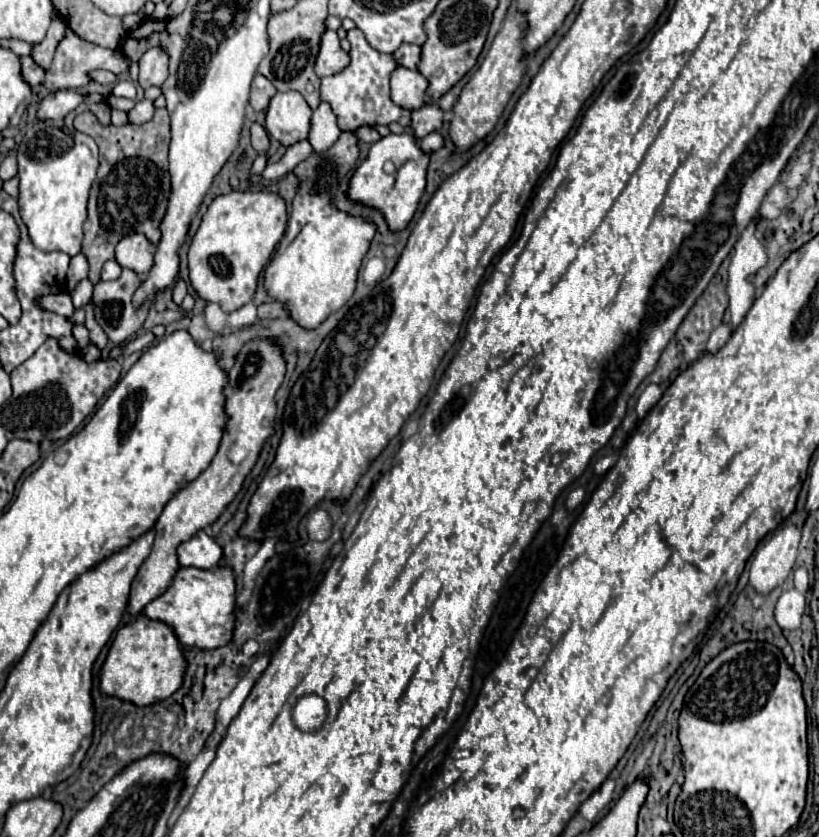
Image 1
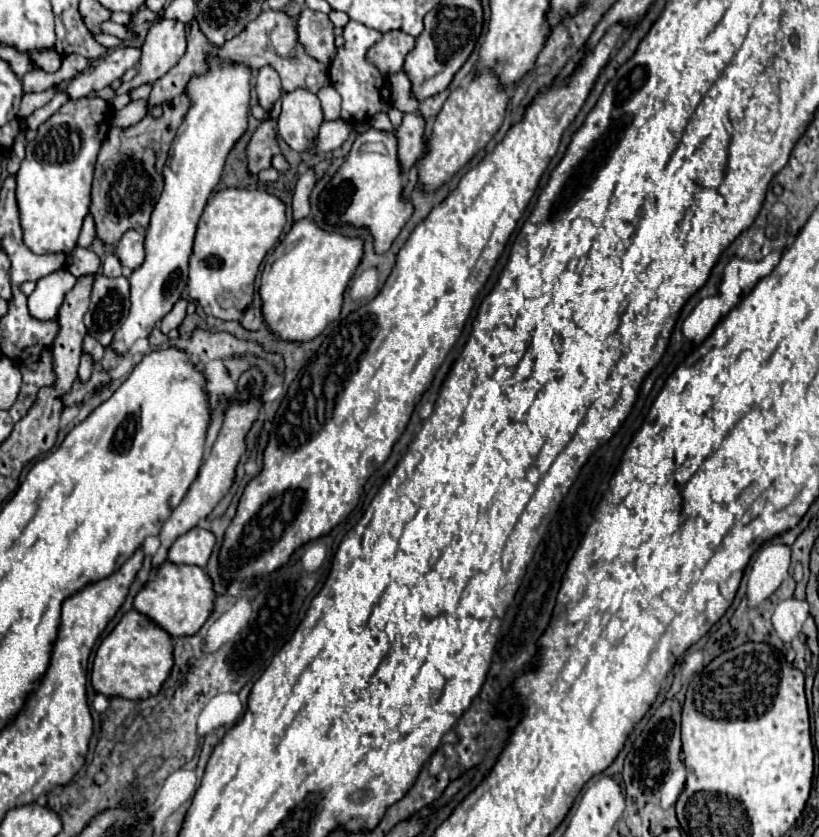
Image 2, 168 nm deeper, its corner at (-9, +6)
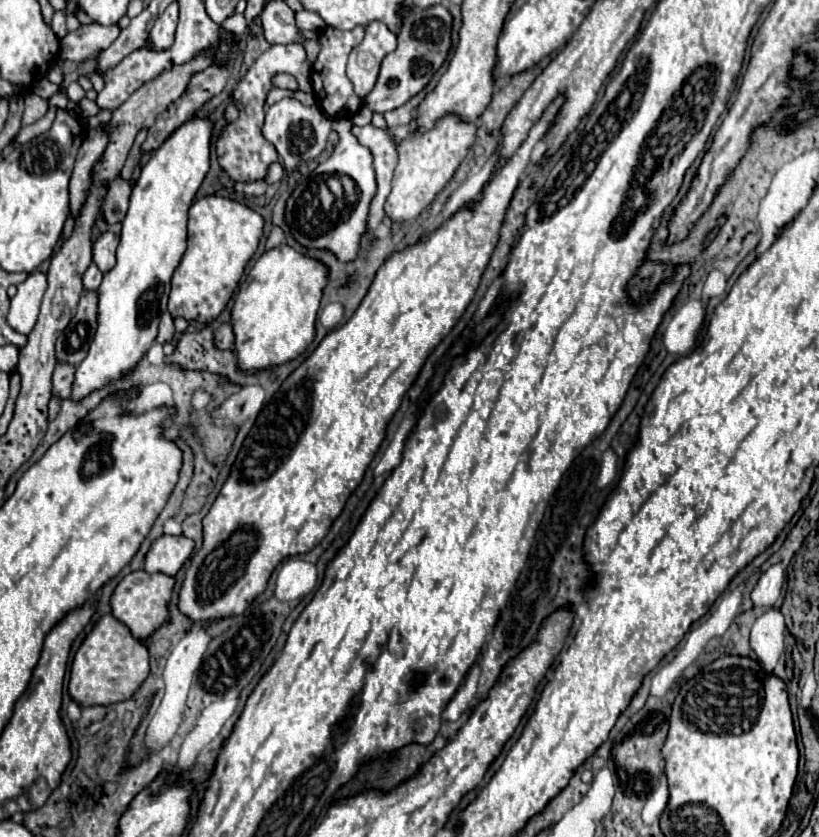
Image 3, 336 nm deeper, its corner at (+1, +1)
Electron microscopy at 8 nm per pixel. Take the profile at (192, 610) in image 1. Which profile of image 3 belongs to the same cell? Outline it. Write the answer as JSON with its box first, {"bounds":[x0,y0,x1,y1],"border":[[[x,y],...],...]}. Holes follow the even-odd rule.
{"bounds":[110,571,174,639],"border":[[[132,571],[128,573],[114,589],[110,597],[112,615],[122,621],[136,639],[146,639],[154,629],[158,629],[164,621],[168,621],[168,601],[174,587],[174,579],[164,573],[146,573],[146,571]]]}

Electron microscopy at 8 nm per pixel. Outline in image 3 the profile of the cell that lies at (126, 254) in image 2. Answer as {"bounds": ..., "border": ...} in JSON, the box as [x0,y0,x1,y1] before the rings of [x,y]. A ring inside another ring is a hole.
{"bounds":[92,231,118,273],"border":[[[106,231],[102,233],[94,247],[92,247],[92,261],[98,265],[102,273],[110,271],[116,265],[116,247],[118,247],[118,235]]]}

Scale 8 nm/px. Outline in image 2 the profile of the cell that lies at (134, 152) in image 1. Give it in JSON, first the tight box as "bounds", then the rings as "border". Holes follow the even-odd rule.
{"bounds":[90,94,188,244],"border":[[[180,94],[176,100],[162,104],[162,116],[154,118],[152,114],[144,116],[136,126],[116,128],[112,126],[96,162],[94,184],[92,184],[92,206],[90,214],[96,224],[96,236],[104,244],[116,244],[120,236],[134,228],[146,230],[150,224],[152,208],[160,198],[164,188],[164,162],[168,158],[170,144],[176,136],[178,122],[184,120],[188,110],[188,96]]]}

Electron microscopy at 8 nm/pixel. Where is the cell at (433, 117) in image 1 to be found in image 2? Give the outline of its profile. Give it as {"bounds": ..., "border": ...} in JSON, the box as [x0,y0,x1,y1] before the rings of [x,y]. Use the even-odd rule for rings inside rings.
{"bounds":[394,112,426,172],"border":[[[410,112],[404,114],[402,126],[394,130],[398,136],[398,158],[404,172],[410,170],[410,166],[416,162],[416,158],[424,148],[424,128],[426,128],[426,120],[422,118],[422,114]]]}

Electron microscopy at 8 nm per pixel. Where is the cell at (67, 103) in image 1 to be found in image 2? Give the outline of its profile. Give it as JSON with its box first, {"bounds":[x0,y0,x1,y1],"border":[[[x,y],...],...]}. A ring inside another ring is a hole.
{"bounds":[66,46,140,100],"border":[[[126,46],[114,48],[106,56],[94,60],[86,72],[72,78],[66,86],[66,94],[70,96],[70,100],[86,98],[92,92],[98,92],[110,86],[114,80],[122,78],[122,74],[128,68],[136,66],[138,58],[140,58],[138,48],[126,48]]]}

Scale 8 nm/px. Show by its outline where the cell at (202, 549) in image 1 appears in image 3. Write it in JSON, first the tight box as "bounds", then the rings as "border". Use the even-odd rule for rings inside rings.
{"bounds":[144,535,194,577],"border":[[[162,535],[150,545],[144,559],[144,571],[164,573],[174,577],[180,571],[180,567],[190,559],[192,549],[194,549],[194,541],[188,537]]]}

